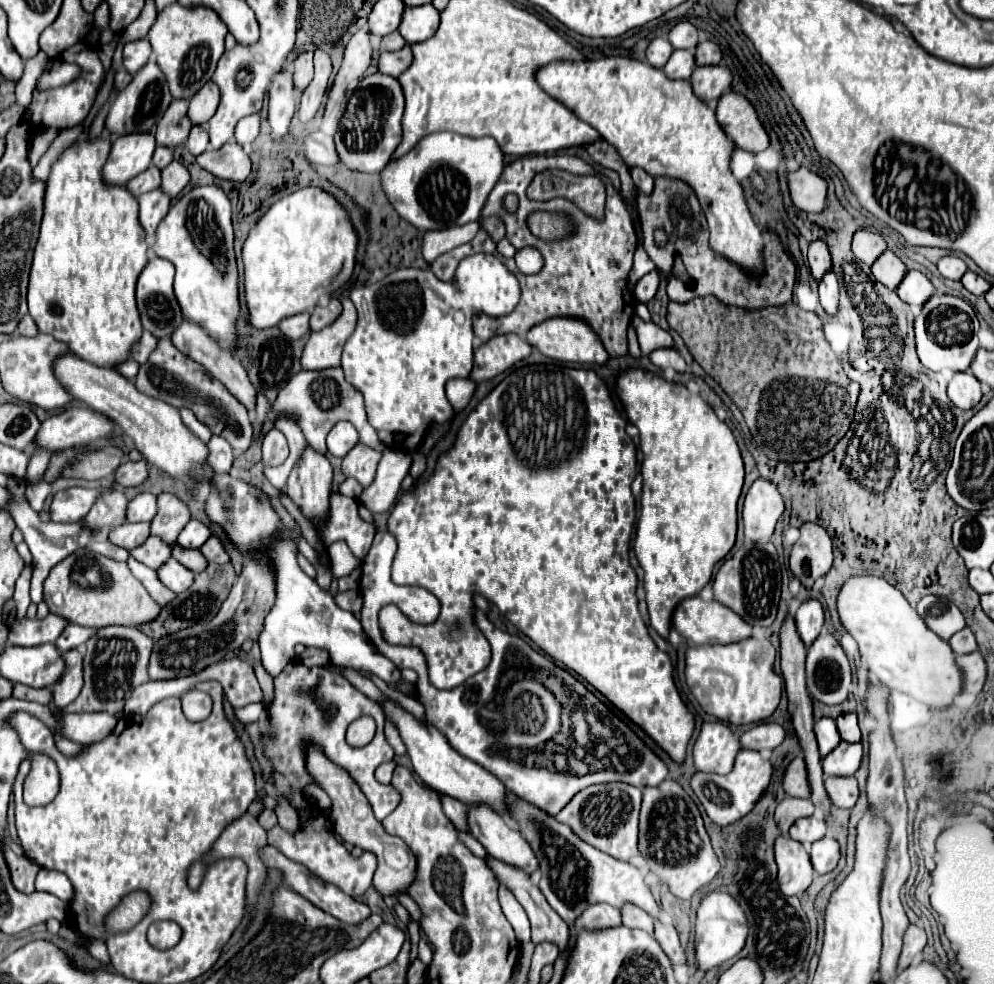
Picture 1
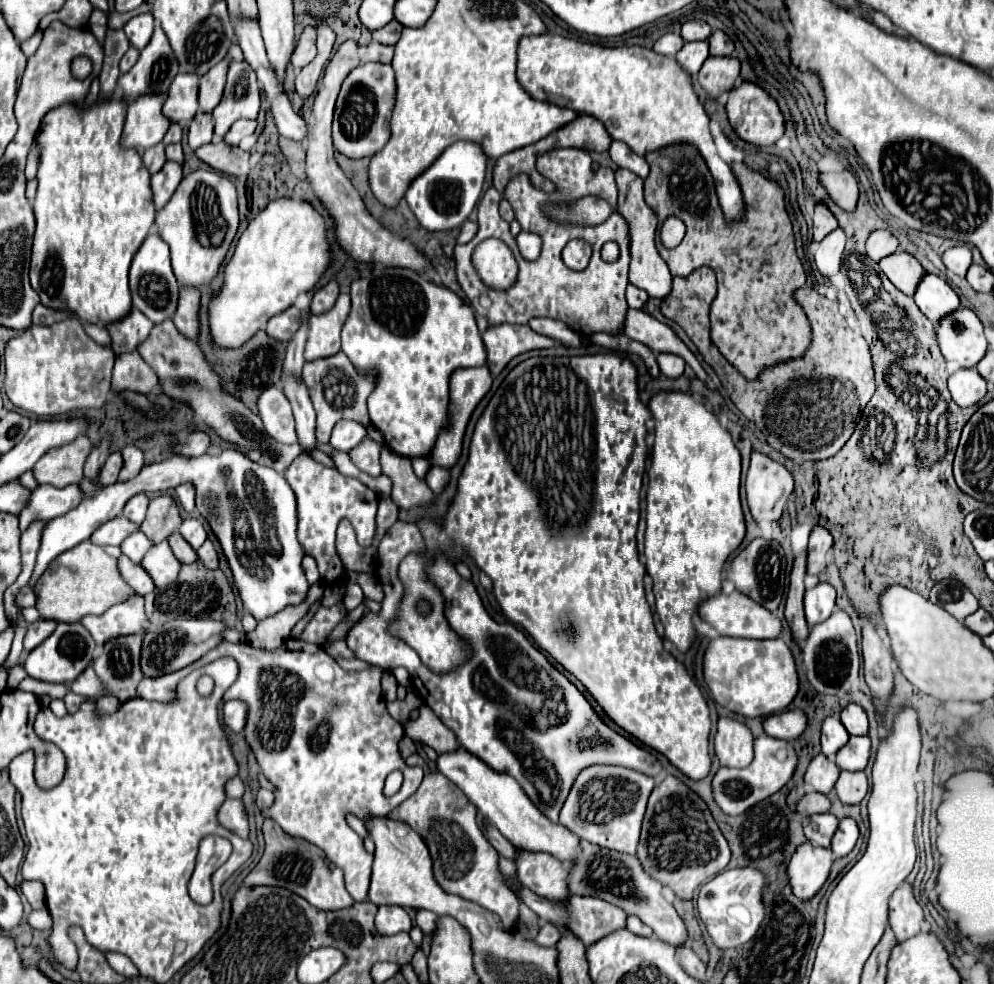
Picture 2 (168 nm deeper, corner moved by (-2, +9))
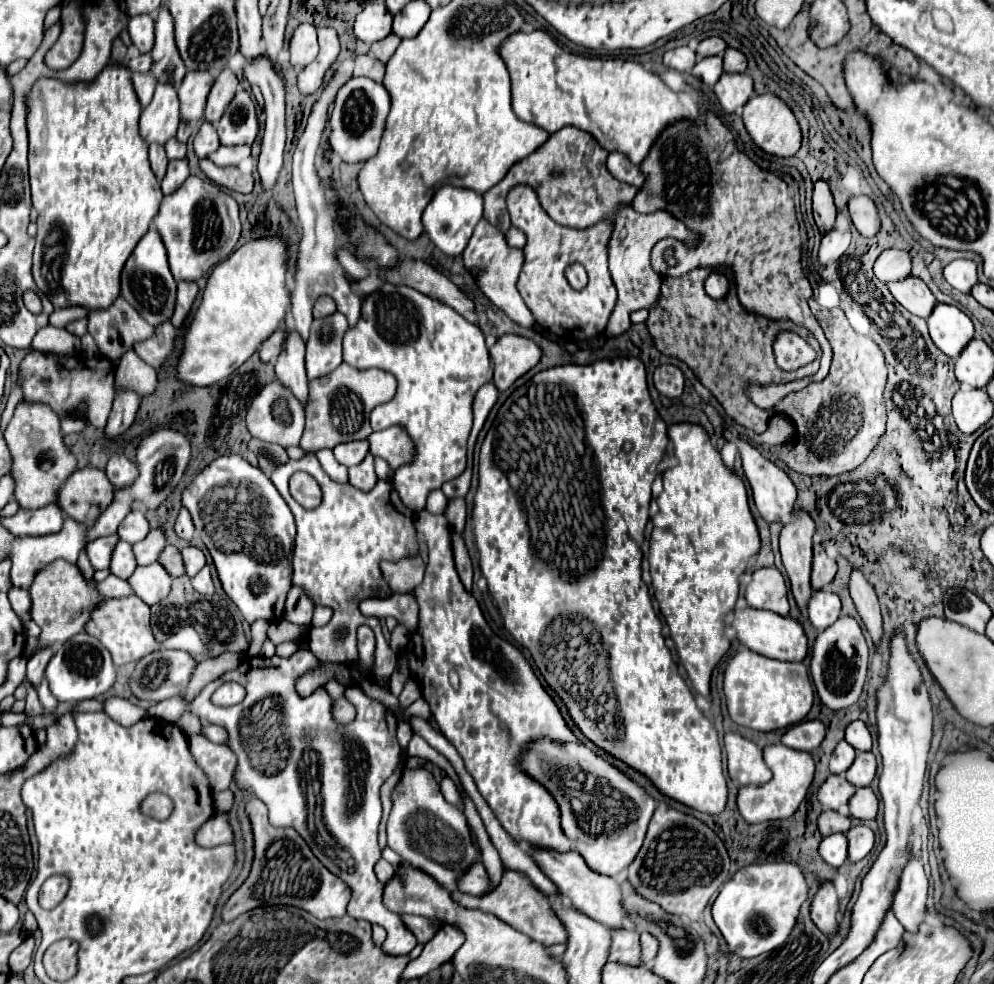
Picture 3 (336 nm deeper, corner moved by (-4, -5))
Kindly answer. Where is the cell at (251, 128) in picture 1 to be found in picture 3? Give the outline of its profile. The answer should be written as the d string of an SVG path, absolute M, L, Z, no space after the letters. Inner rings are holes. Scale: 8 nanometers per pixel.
M242 144L242 146L220 146L214 154L208 158L218 164L218 166L238 166L242 160L246 160L251 154L251 146Z

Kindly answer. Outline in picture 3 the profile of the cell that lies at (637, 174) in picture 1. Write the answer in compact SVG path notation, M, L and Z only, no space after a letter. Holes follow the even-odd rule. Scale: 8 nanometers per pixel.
M610 152L608 160L606 160L606 166L608 166L608 170L614 178L618 178L620 182L632 184L636 188L640 188L646 180L642 170L638 166L634 166L622 152Z

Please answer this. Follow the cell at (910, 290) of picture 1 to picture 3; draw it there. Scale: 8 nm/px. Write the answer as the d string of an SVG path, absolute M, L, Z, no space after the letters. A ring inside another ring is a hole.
M936 304L928 316L928 330L932 342L950 358L956 358L972 340L972 320L954 304Z

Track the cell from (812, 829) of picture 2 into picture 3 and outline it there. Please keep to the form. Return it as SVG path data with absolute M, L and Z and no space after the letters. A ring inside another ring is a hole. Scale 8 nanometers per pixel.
M830 834L830 836L824 836L824 838L822 838L818 852L820 852L820 856L822 856L830 866L838 868L838 866L842 866L842 864L846 862L846 858L848 858L846 848L848 848L848 844L846 844L846 836L844 836L844 834Z

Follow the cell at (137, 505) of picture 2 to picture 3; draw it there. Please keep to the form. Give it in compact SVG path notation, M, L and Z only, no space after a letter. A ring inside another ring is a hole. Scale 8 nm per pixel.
M142 510L130 512L130 514L122 520L122 524L118 526L118 536L120 536L120 540L124 540L124 542L128 542L128 544L136 544L136 542L144 540L148 532L150 532L150 526L148 526L148 520L146 520L146 516L144 516Z

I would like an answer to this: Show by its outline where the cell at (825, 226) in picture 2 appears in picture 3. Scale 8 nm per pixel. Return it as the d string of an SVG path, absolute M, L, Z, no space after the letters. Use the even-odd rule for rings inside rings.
M816 182L814 184L814 222L820 230L820 234L824 236L826 232L832 230L834 226L834 218L836 218L836 206L832 200L832 194L828 190L826 182Z

